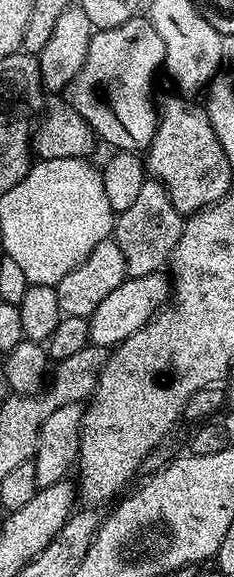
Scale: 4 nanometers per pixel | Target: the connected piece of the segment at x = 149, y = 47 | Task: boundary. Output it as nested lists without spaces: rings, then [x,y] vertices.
[[[134,17],[115,25],[115,29],[94,30],[91,45],[87,45],[87,61],[79,69],[77,78],[71,84],[71,102],[74,109],[91,125],[102,144],[110,143],[110,148],[118,151],[144,152],[152,143],[157,127],[155,103],[149,100],[149,86],[153,83],[153,74],[162,70],[165,62],[163,37],[155,33],[148,18]]]

